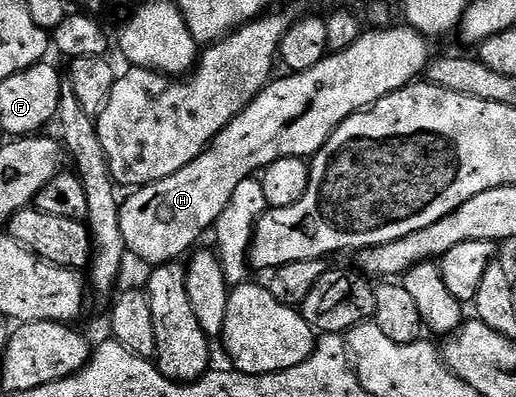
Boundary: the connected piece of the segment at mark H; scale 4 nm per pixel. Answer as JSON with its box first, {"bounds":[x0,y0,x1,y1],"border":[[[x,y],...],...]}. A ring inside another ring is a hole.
{"bounds":[120,25,430,265],"border":[[[407,25],[368,29],[350,49],[325,55],[314,69],[273,78],[190,165],[162,181],[133,190],[129,194],[132,196],[121,202],[120,224],[125,248],[147,265],[170,263],[187,256],[199,244],[196,242],[204,231],[215,228],[234,189],[242,181],[263,172],[274,161],[316,155],[342,121],[423,76],[430,62],[428,43],[425,36]]]}

